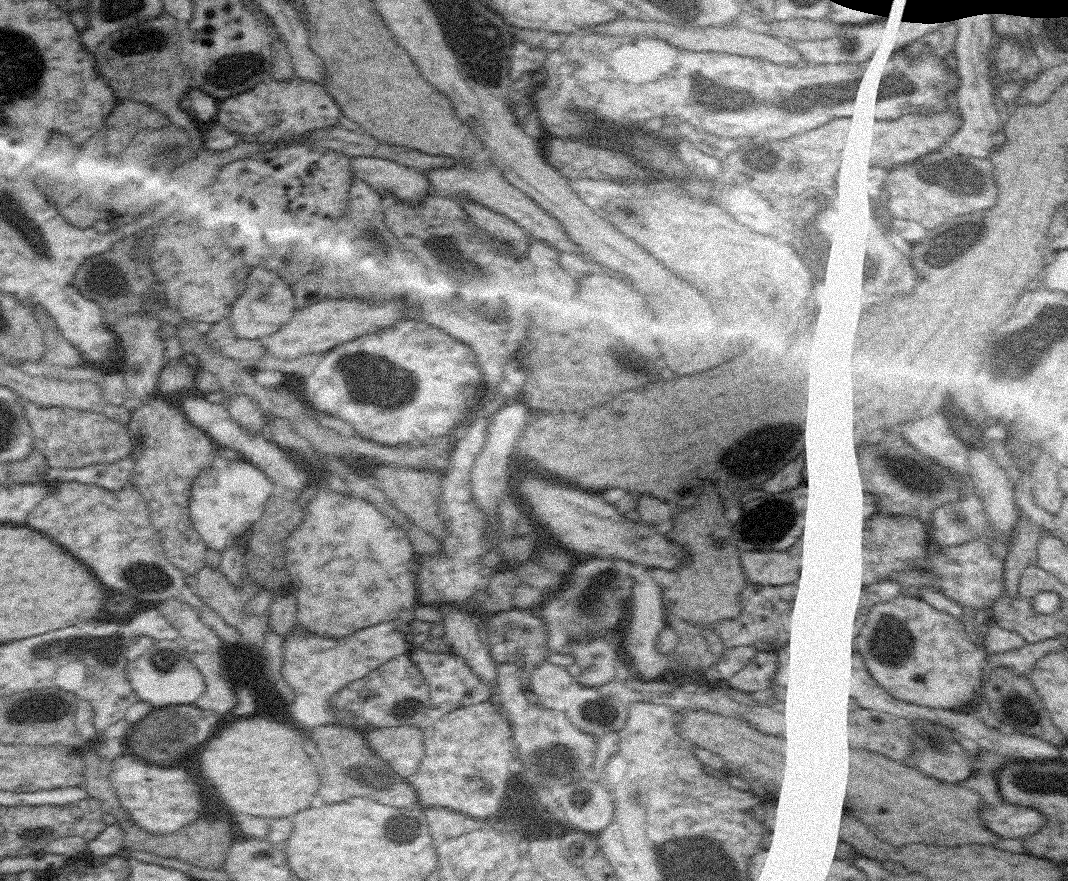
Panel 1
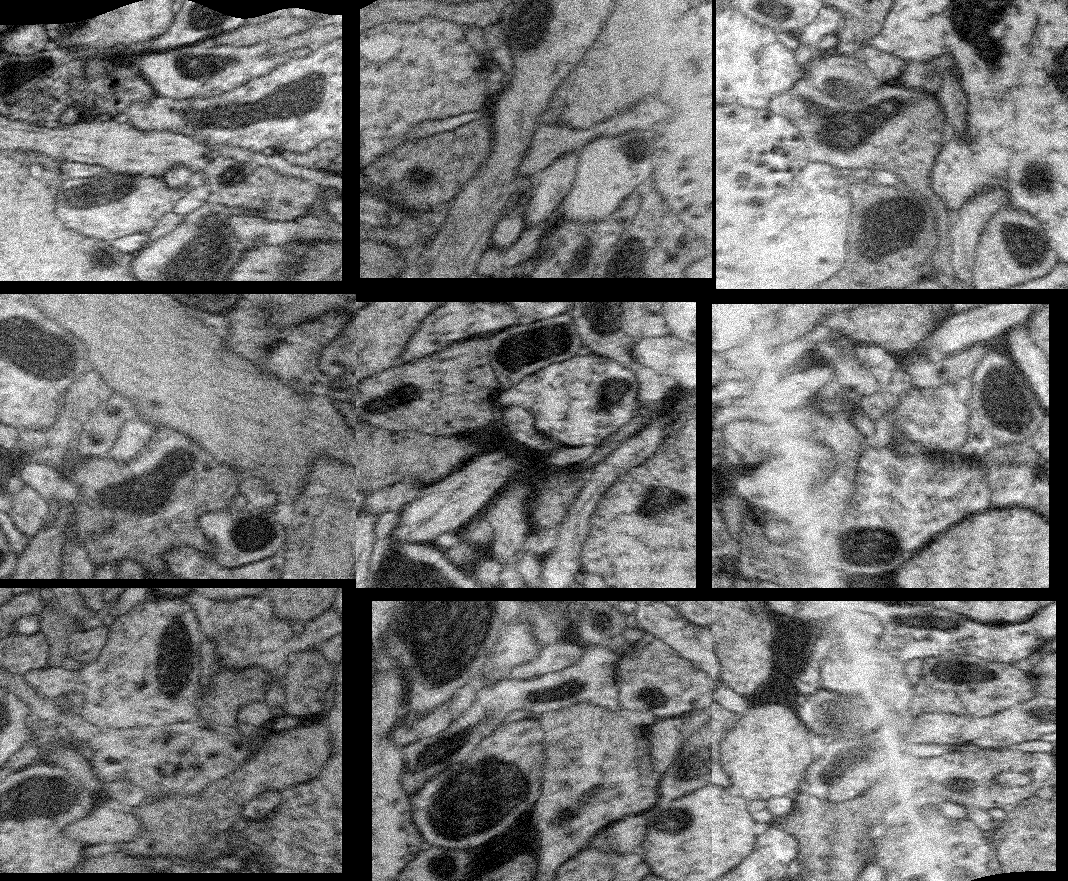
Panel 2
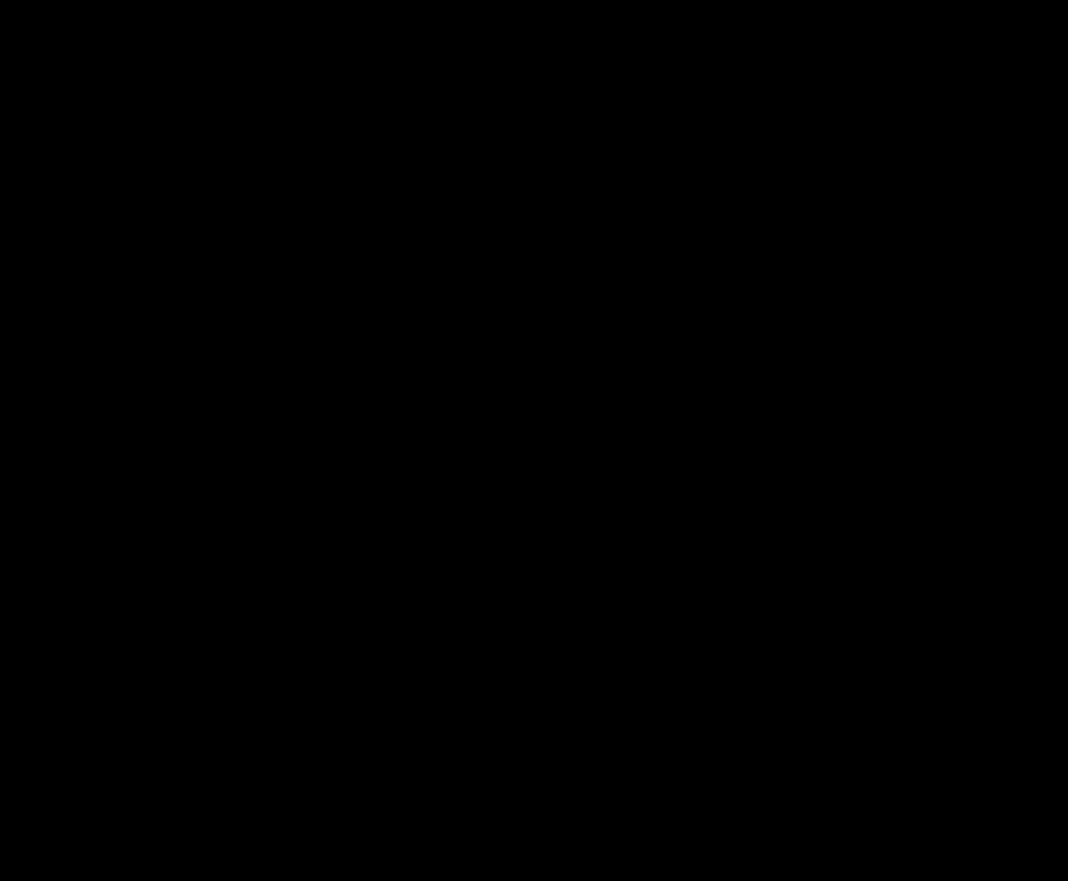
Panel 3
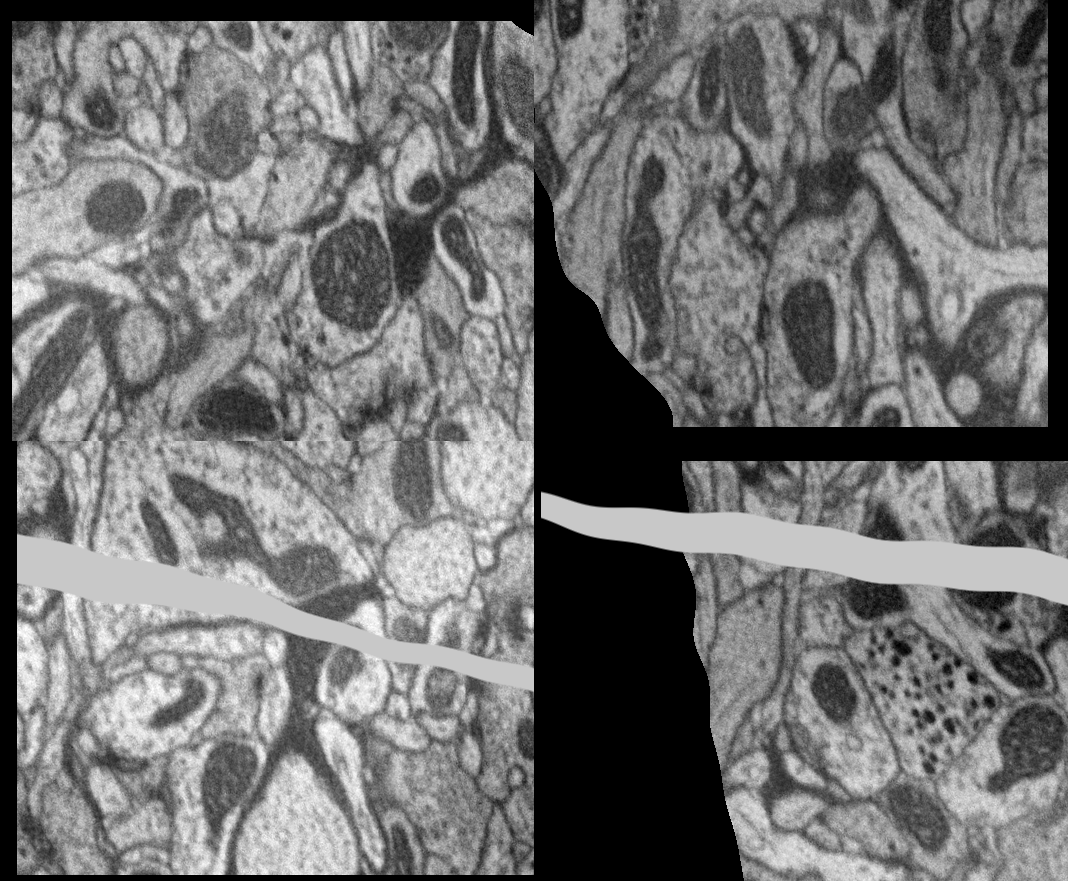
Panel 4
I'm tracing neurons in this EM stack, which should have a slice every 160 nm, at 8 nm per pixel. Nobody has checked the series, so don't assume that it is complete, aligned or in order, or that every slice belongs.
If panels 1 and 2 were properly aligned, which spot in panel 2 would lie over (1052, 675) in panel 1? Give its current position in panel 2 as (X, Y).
(12, 697)

